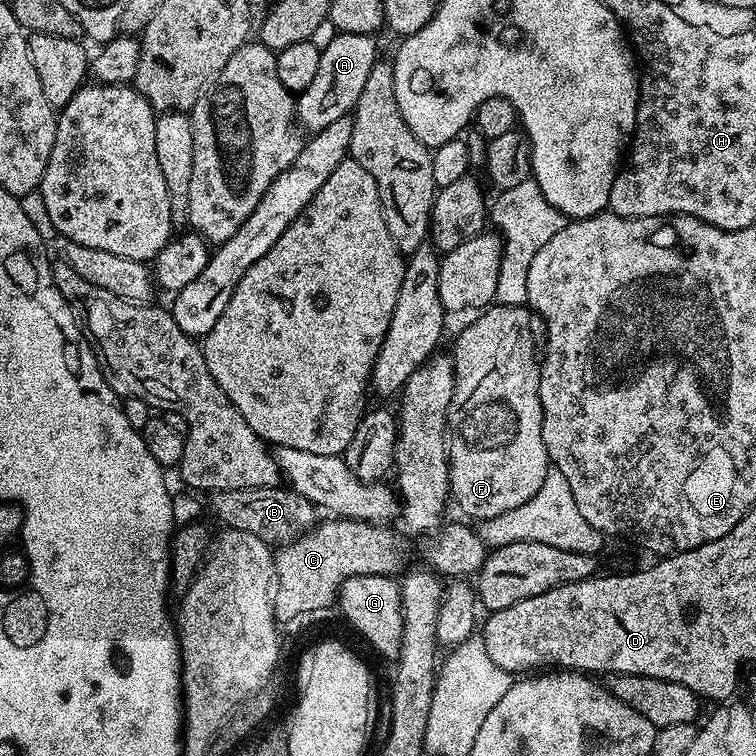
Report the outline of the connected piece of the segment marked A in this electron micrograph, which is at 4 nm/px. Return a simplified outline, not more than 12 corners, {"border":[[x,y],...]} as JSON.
{"border":[[337,32],[295,97],[315,134],[351,113],[378,62],[366,34]]}

